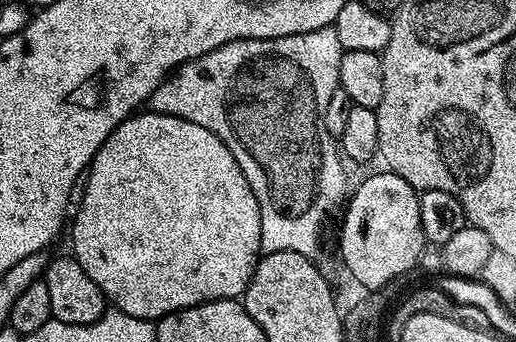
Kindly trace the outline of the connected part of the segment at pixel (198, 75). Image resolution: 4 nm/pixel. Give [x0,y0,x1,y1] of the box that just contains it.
[147,26,346,258]

